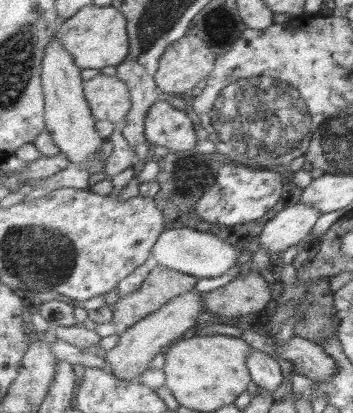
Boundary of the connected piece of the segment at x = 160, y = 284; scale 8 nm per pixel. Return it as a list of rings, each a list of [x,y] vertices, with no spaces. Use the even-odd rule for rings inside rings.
[[[157,263],[139,290],[129,293],[115,303],[112,324],[117,327],[120,333],[124,332],[128,327],[136,325],[150,314],[155,314],[155,311],[161,309],[177,296],[193,291],[199,280],[193,275],[183,274]]]

